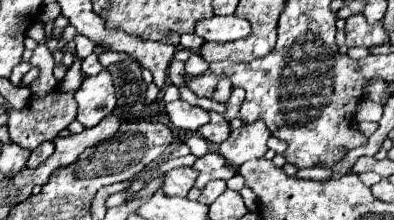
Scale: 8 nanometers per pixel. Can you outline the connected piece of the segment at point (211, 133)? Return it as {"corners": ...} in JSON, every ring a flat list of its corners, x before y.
{"corners":[[210,111,210,123,204,125,204,129,198,129,200,137,204,137,204,139,216,143,216,145,222,143,224,137,230,137,230,133,232,133,232,129,230,129,228,121,214,111]]}

